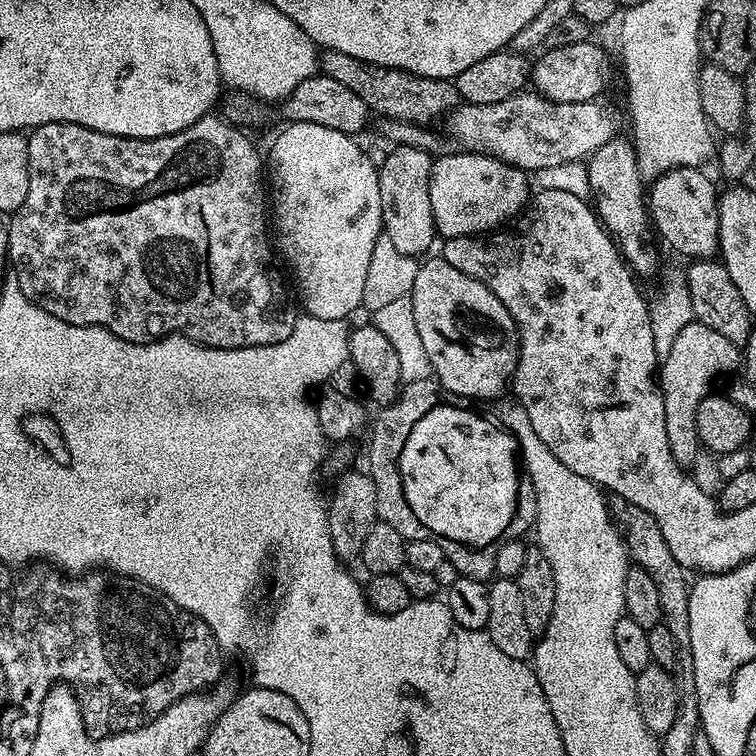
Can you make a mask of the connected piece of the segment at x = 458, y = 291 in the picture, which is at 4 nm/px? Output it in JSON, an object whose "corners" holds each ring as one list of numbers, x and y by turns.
{"corners":[[443,258,427,260,420,264,410,299,422,347,426,349,426,358,430,358,432,376,440,381,445,393,453,392,468,400,499,401,499,396,507,388,509,391,513,383,516,363,520,357,520,335,514,318,510,318,506,306,502,306,502,302,498,302,498,298,494,298,494,294,486,286,482,286,482,282,470,278,470,274,462,274,462,270,454,270,454,266,450,266,450,262]]}

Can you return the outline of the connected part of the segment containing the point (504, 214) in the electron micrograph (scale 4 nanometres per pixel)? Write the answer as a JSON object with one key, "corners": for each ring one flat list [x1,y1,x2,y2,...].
{"corners":[[453,152,433,159,430,174,430,206,441,237,487,234,520,215,530,199,529,177,520,168,480,152]]}

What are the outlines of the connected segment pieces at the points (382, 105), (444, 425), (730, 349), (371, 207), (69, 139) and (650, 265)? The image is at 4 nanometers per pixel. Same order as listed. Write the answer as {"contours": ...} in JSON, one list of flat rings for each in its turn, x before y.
{"contours":[[[325,51,318,60,323,75,334,78,334,82,342,82,366,102,369,113,385,120,401,120,407,124,431,125,432,120,439,121,447,117,461,98,456,92,456,85,452,80,438,78,422,78,418,74,410,74,406,70,378,66,370,62,362,62,362,58,350,58,350,54]],[[442,402,430,410,430,414,425,414,416,423,414,430,410,430,408,446,404,449,403,467,410,510,418,514,418,522,422,522,425,533,433,537,462,542,473,549,495,545,505,535,503,532,511,526,512,519,516,516,520,476,522,480,516,437,499,423,491,424,486,417,479,416,468,408]],[[693,322,682,326,682,334,670,346,670,354,662,357,658,368,658,383,660,393,664,396,666,410,666,438,670,438,670,454,682,466,689,466,702,453,700,439,696,436,696,415,700,400,713,391,712,383,719,376,739,369,742,364,741,349,730,338,718,334,710,326]],[[314,122,289,123,284,127,288,128,281,130,280,137,272,144,272,153,266,156,270,188,276,191,276,201,273,204,271,201,270,208,274,213,278,252,284,255,285,262,296,275,296,288,300,291,298,304,307,315,348,320,351,312,362,305,362,289,366,286,370,254,384,227,382,198,378,194,380,173,374,160,372,164,371,158,355,144,357,141,345,132,330,130]],[[216,114,203,116,186,130,178,130,174,134,153,140,102,134,98,130,66,122,50,122,31,129,27,133,30,190,26,190,26,202,22,202,20,209,11,213,8,220,8,259,11,271,18,278,22,294,26,294,26,298,46,310,46,314,62,318,62,322,70,322,74,326,105,328,118,338,135,344,146,344,149,340,158,340,161,336,173,334,190,338,207,348,266,346,282,342,282,338,290,338,298,308,293,297,292,300,288,297,288,288,272,261,274,244,270,239,270,216,266,211,266,200,264,204,266,168,262,163,262,152,260,156,259,150,244,132,247,131,229,124]],[[618,134,610,142,606,142,606,146,598,146,598,150,594,150,594,154,586,161,586,167,591,203,596,209,596,215,600,217,601,224,608,229,612,239,616,241,616,247,620,249,621,256,637,277,654,275,660,268,660,252,656,249,654,225,646,203,646,181,638,170,635,143,629,137,627,140,624,134]]]}

